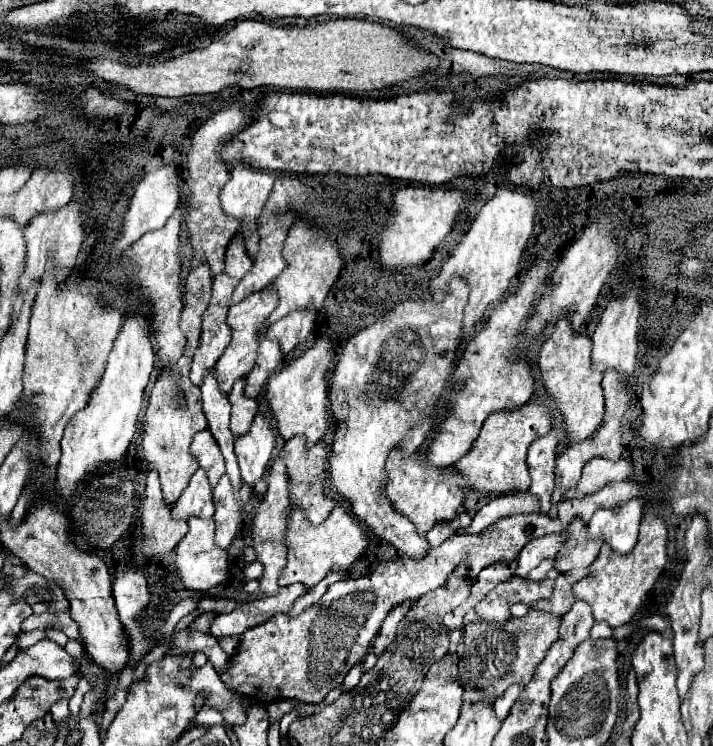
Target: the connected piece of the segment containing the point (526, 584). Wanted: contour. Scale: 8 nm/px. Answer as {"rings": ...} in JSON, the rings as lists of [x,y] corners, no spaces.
{"rings":[[[509,578],[501,582],[491,594],[487,594],[477,606],[477,614],[485,622],[507,622],[509,606],[515,602],[523,602],[531,606],[541,598],[549,598],[553,590],[553,580],[523,580],[523,578]]]}

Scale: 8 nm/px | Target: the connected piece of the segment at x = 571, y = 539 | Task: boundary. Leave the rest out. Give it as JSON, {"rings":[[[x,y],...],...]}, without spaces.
{"rings":[[[575,518],[569,524],[565,536],[567,540],[561,552],[557,554],[553,568],[559,572],[567,572],[573,568],[587,568],[597,558],[601,542],[591,542],[587,538],[587,526],[579,518]]]}

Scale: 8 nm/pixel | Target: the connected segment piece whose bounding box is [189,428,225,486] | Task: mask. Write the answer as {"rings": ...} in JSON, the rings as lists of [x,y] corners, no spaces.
{"rings":[[[205,428],[203,432],[195,434],[189,450],[191,450],[191,456],[197,460],[199,468],[205,470],[209,484],[217,486],[219,478],[225,474],[225,462],[223,462],[223,456],[219,454],[219,446],[215,446],[213,440],[215,438],[211,438],[211,432]]]}

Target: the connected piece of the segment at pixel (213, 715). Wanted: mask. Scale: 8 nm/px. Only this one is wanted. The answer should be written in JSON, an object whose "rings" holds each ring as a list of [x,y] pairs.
{"rings":[[[203,706],[197,714],[195,714],[195,718],[193,718],[193,724],[197,724],[197,726],[205,726],[205,728],[209,728],[209,726],[219,726],[219,724],[223,724],[223,716],[221,716],[221,712],[217,712],[215,708],[209,708],[209,706]]]}

